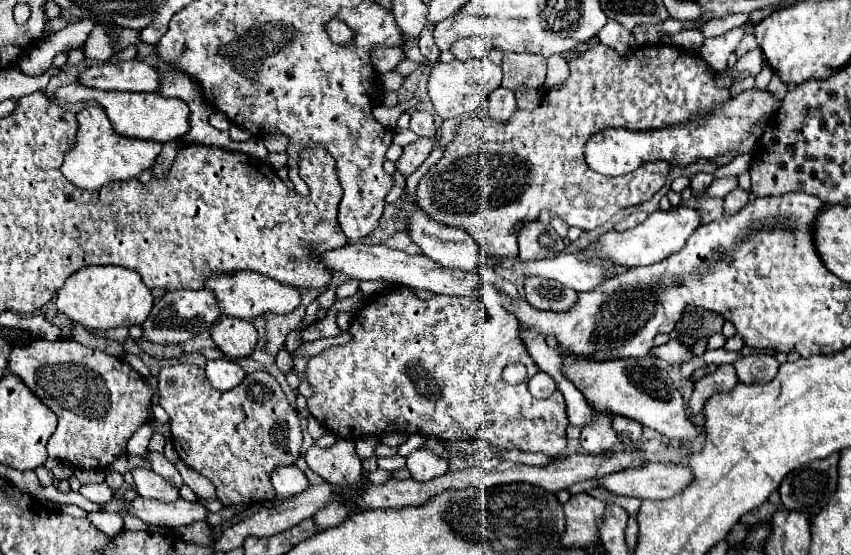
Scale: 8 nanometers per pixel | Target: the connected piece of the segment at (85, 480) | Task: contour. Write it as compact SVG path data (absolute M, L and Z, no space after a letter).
M77 468L75 474L81 484L103 483L105 480L105 474L101 470Z

